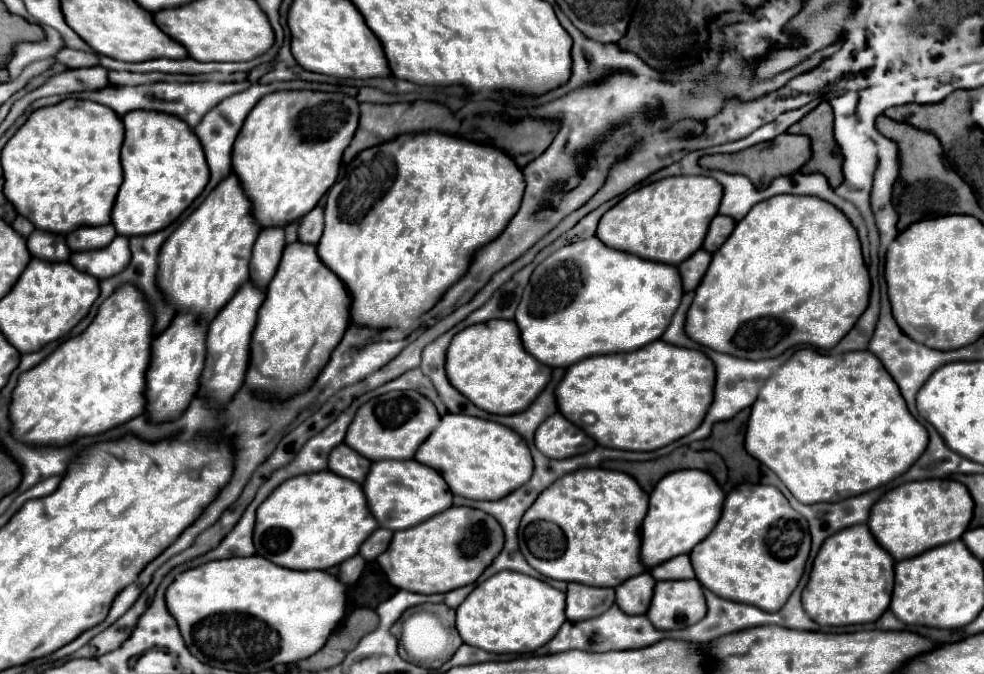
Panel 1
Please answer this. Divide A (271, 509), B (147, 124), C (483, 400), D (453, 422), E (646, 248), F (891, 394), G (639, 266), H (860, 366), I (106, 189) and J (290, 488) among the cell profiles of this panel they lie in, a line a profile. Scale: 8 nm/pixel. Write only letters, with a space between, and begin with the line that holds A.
A J
B
C
D
E
F H
G
I

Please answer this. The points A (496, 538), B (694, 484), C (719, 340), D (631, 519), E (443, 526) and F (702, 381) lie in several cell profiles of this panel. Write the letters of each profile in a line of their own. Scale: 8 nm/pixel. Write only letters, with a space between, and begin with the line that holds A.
A E
B
C
D
F

